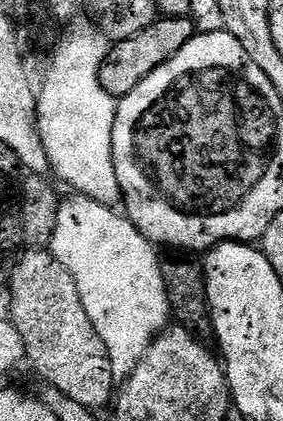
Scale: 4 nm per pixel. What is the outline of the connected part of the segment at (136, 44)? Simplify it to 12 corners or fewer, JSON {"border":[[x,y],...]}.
{"border":[[159,17],[114,43],[98,80],[116,101],[193,39],[189,17]]}

